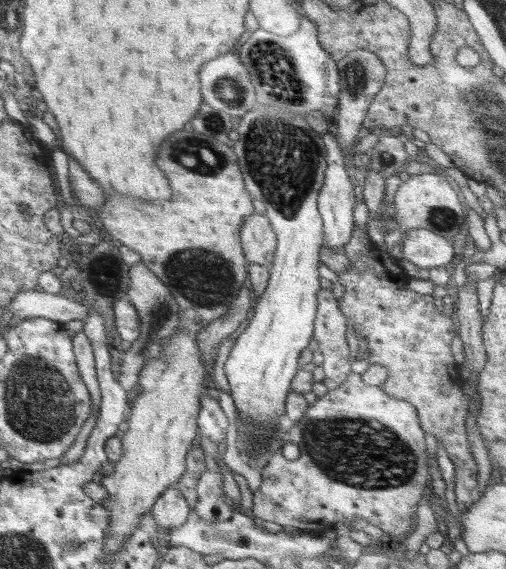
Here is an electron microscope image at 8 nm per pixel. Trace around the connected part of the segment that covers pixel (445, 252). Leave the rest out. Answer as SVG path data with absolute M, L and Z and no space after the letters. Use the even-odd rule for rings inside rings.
M427 229L406 232L401 249L403 259L411 261L421 269L449 266L454 252L452 242Z

